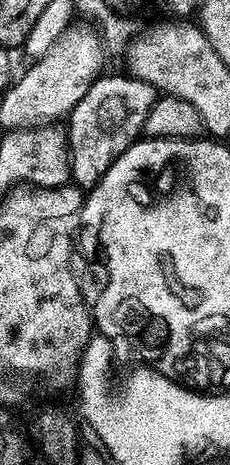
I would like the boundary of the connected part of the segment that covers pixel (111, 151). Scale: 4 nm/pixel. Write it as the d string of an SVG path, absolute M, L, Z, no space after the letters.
M131 75L108 76L96 79L70 112L70 164L75 184L80 187L97 185L104 172L137 141L158 100L158 91L150 83L137 81Z

